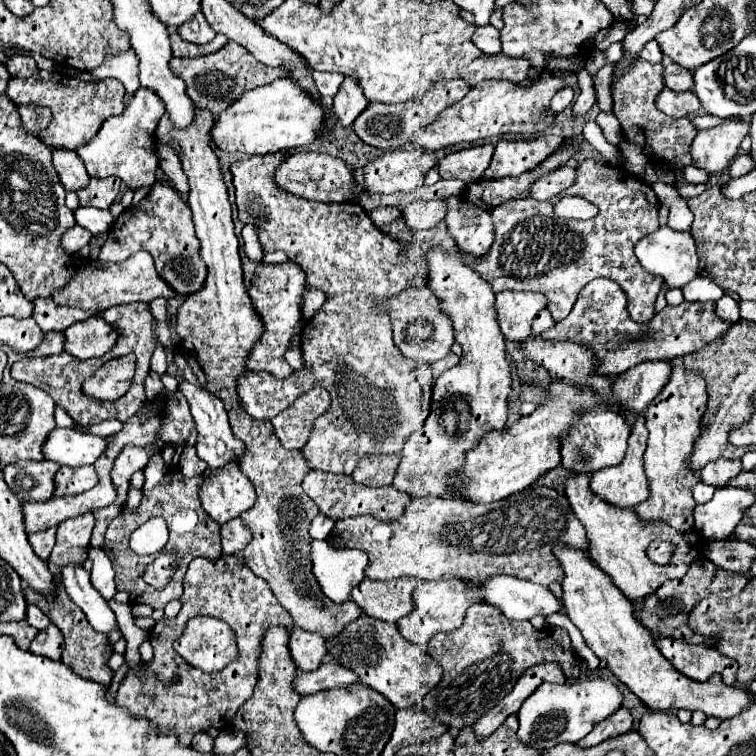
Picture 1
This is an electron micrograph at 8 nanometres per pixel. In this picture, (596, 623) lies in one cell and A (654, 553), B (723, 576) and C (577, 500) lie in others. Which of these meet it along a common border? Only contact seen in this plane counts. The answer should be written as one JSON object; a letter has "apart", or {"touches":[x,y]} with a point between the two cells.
{"A":"apart","B":{"touches":[640,621]},"C":{"touches":[611,579]}}

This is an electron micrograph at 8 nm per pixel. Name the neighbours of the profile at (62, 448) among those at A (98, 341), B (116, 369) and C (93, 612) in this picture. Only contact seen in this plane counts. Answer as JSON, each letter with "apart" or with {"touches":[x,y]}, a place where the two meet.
{"A":"apart","B":"apart","C":"apart"}

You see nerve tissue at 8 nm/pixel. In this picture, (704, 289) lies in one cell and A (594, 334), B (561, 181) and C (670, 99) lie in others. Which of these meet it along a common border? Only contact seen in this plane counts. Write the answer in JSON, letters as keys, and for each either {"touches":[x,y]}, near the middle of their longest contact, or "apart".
{"A":{"touches":[699,302]},"B":"apart","C":"apart"}

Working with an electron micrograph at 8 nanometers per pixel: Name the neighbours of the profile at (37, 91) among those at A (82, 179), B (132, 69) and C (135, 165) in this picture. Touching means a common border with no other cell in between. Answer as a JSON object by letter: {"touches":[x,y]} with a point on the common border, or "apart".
{"A":{"touches":[63,149]},"B":{"touches":[120,82]},"C":{"touches":[102,123]}}

